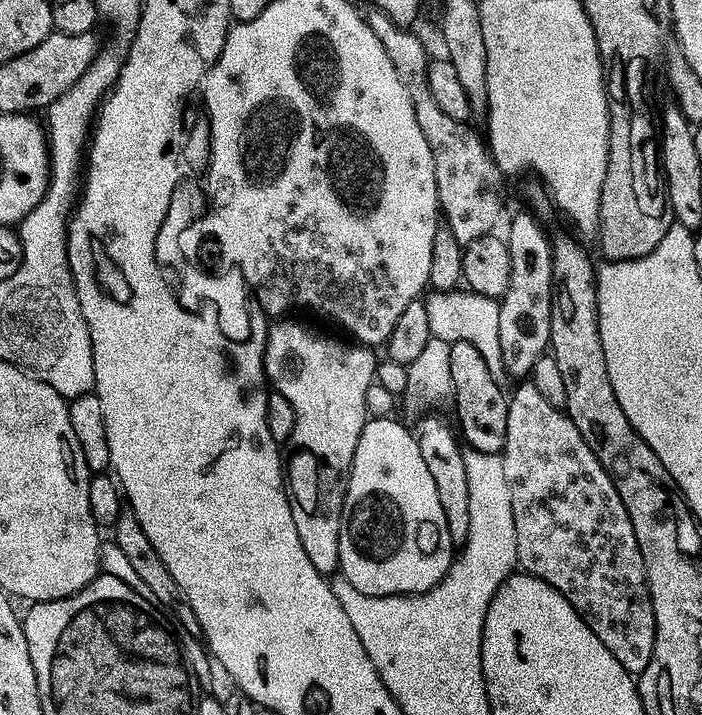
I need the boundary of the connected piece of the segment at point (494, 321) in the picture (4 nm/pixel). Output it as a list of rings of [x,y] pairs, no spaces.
[[[471,290],[455,292],[431,293],[425,301],[427,313],[430,315],[430,326],[433,339],[451,346],[460,341],[470,341],[480,350],[494,381],[500,387],[507,387],[510,377],[504,364],[504,356],[500,341],[501,303],[491,296],[484,296]]]

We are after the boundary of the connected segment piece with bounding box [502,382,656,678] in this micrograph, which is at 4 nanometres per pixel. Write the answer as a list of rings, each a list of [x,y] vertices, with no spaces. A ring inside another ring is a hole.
[[[532,382],[521,383],[520,389],[516,393],[511,393],[509,406],[509,434],[506,438],[505,448],[503,450],[504,465],[506,466],[506,478],[512,487],[512,501],[514,502],[514,526],[518,534],[518,558],[520,559],[519,567],[529,576],[536,576],[539,580],[544,580],[558,594],[562,594],[574,606],[574,610],[602,638],[602,646],[622,662],[622,666],[634,678],[639,678],[650,666],[654,646],[656,645],[656,619],[654,618],[654,606],[652,605],[652,595],[648,589],[648,575],[646,566],[642,558],[642,550],[638,546],[638,538],[634,534],[634,522],[630,522],[630,514],[618,494],[616,484],[612,480],[612,475],[602,466],[602,462],[594,454],[594,450],[585,440],[584,435],[574,426],[574,422],[563,411],[556,409],[538,392]]]

